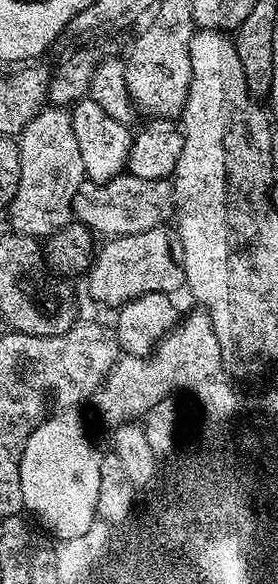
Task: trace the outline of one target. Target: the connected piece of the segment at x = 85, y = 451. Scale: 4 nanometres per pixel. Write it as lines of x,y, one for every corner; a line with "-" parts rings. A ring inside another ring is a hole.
77,409
54,413
27,438
24,454
21,456
23,507
40,518
62,542
86,535
97,519
96,499
100,490
100,462
103,455
88,438
79,414

